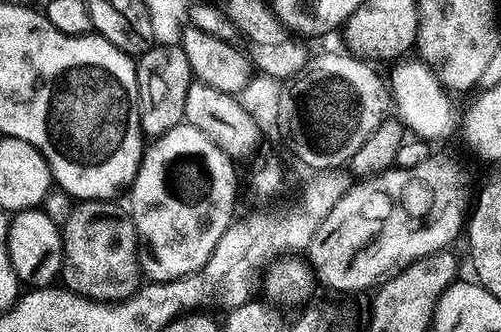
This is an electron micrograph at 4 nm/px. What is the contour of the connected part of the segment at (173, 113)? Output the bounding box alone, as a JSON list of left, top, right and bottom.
[135,44,193,139]

